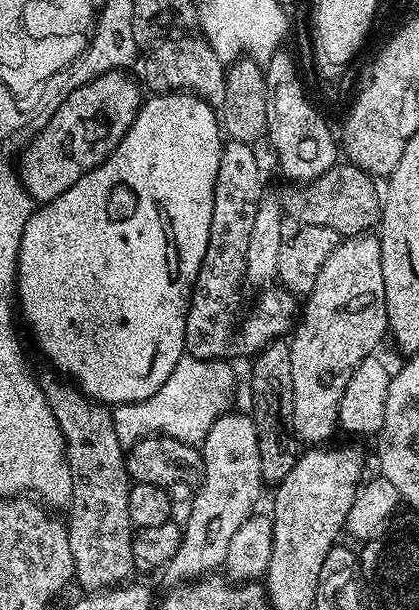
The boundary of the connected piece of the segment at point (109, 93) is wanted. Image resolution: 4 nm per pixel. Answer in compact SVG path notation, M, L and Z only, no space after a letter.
M126 71L102 73L99 77L93 77L86 85L72 90L68 96L62 98L60 107L51 115L47 125L39 130L31 138L29 144L21 150L16 172L23 187L35 202L55 201L64 191L68 191L68 187L75 185L82 176L91 173L96 166L101 165L122 142L144 100L144 93L139 82L133 76L130 78L130 75Z

